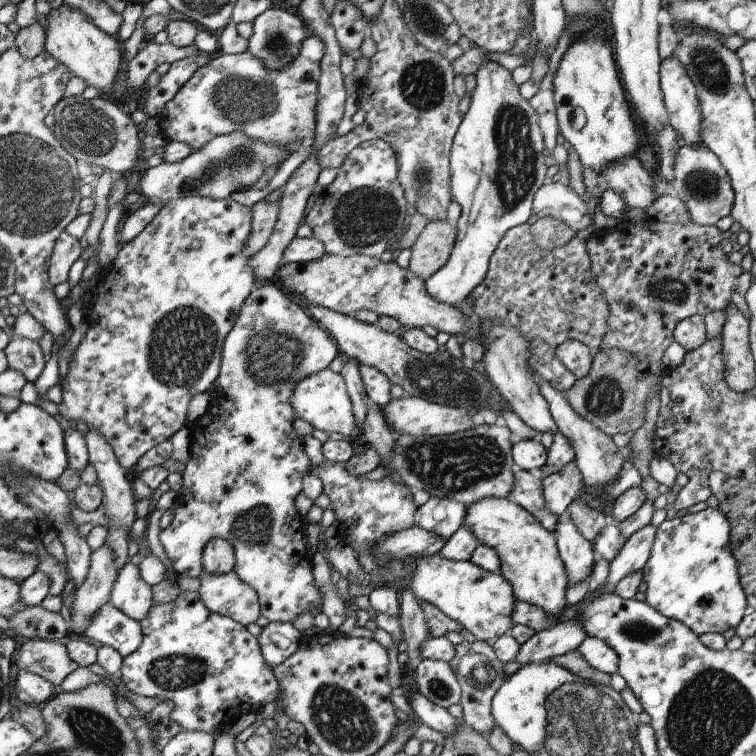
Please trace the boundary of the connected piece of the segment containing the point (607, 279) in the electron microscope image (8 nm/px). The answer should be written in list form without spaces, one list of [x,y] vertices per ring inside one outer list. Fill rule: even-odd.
[[[646,220],[646,222],[628,222],[626,230],[596,230],[586,240],[587,254],[591,261],[591,270],[598,288],[608,302],[610,310],[609,332],[600,349],[620,348],[636,354],[638,360],[646,360],[652,367],[662,361],[666,348],[675,342],[672,337],[676,324],[688,316],[706,316],[718,310],[725,310],[731,304],[732,286],[743,274],[738,262],[728,260],[720,241],[722,232],[715,225],[693,223],[674,224]]]

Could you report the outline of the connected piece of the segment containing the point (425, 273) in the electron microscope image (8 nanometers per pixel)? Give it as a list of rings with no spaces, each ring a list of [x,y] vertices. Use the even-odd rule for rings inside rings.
[[[432,220],[422,230],[411,247],[409,270],[421,280],[430,279],[448,262],[458,230],[455,223],[447,220]]]

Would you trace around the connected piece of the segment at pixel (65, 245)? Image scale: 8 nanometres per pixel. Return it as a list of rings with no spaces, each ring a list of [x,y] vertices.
[[[67,232],[63,234],[53,249],[53,257],[49,267],[50,284],[55,287],[66,283],[71,266],[81,256],[80,240]]]

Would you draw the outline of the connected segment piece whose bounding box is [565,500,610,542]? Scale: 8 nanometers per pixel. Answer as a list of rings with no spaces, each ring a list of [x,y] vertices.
[[[580,500],[578,502],[573,501],[565,513],[570,514],[570,518],[576,524],[580,534],[590,542],[594,542],[594,538],[600,534],[600,530],[610,524],[608,516],[590,508],[590,506],[586,506]]]

